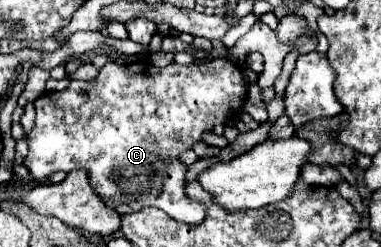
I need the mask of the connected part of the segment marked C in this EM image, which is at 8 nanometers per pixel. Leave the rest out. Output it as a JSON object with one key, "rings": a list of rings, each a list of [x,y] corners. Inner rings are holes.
{"rings":[[[225,57],[223,59],[209,59],[209,61],[193,61],[189,65],[177,65],[177,63],[169,63],[167,67],[163,69],[157,69],[155,65],[147,65],[145,71],[141,67],[141,63],[131,63],[131,65],[117,65],[113,61],[105,63],[105,67],[101,67],[99,71],[99,79],[95,85],[87,83],[87,81],[71,81],[69,87],[65,91],[51,91],[51,93],[43,93],[39,99],[35,99],[35,111],[37,111],[37,117],[35,117],[35,127],[33,131],[29,133],[27,137],[27,143],[29,143],[29,155],[27,155],[27,161],[25,165],[29,167],[31,171],[31,177],[35,181],[43,181],[47,179],[47,175],[55,173],[55,171],[73,171],[73,169],[87,169],[91,171],[91,185],[93,189],[101,195],[101,199],[105,203],[109,203],[109,207],[113,207],[115,211],[119,213],[135,213],[135,211],[141,211],[149,205],[157,207],[157,209],[163,209],[165,213],[169,213],[173,219],[177,221],[183,221],[183,223],[189,223],[189,225],[197,225],[205,219],[205,205],[199,203],[199,201],[191,201],[189,197],[185,197],[185,173],[187,173],[187,167],[183,163],[179,163],[177,155],[179,151],[183,151],[183,147],[191,147],[193,143],[197,143],[201,139],[201,133],[205,131],[213,131],[213,125],[215,123],[221,123],[225,121],[225,115],[231,115],[231,113],[237,113],[241,111],[243,103],[245,103],[245,95],[247,95],[247,85],[243,81],[243,73],[239,67],[231,65]]]}

